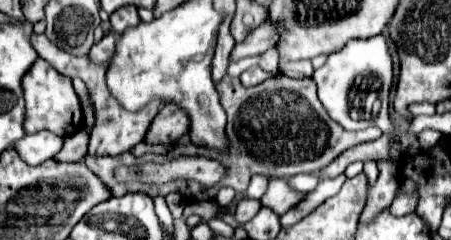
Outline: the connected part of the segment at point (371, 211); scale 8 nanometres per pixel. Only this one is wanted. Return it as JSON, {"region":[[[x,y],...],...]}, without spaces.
{"region":[[[391,138],[389,142],[389,158],[387,160],[377,160],[379,166],[379,178],[375,182],[375,186],[369,190],[369,200],[367,206],[361,214],[361,220],[367,224],[371,222],[377,214],[381,214],[385,208],[389,208],[389,204],[393,202],[395,194],[397,194],[397,168],[395,162],[401,156],[401,144],[397,138]]]}

